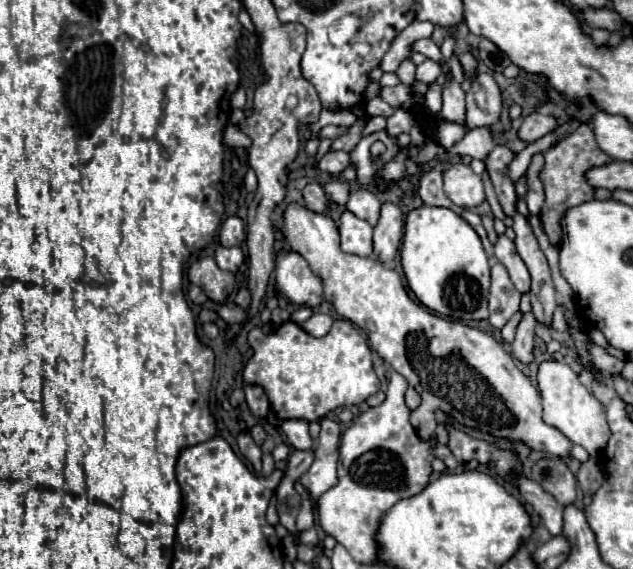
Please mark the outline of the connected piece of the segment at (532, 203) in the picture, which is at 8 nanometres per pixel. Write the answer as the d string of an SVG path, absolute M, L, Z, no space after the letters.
M535 153L531 159L531 165L527 169L527 195L525 195L525 203L527 203L527 209L531 215L537 215L545 201L543 183L539 179L541 169L543 169L543 153Z

